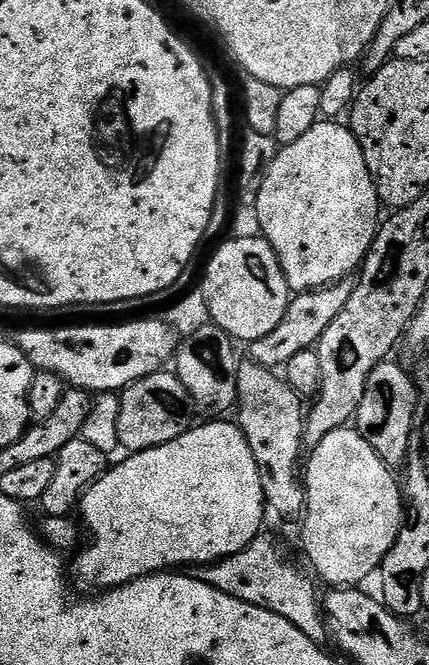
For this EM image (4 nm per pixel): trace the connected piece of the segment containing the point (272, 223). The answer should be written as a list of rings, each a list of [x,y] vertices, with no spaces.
[[[318,122],[310,130],[306,130],[306,134],[302,134],[302,138],[298,138],[298,142],[290,142],[279,149],[277,156],[270,162],[264,172],[264,181],[261,189],[258,190],[257,208],[260,231],[264,239],[268,241],[268,245],[274,250],[276,257],[279,258],[280,269],[284,271],[288,287],[293,293],[313,292],[316,288],[326,288],[330,284],[337,284],[340,280],[349,279],[363,265],[364,259],[368,256],[368,251],[372,249],[372,243],[382,223],[380,195],[376,193],[372,175],[366,166],[362,146],[355,134],[352,133],[351,127],[344,125],[343,128],[340,122]]]

